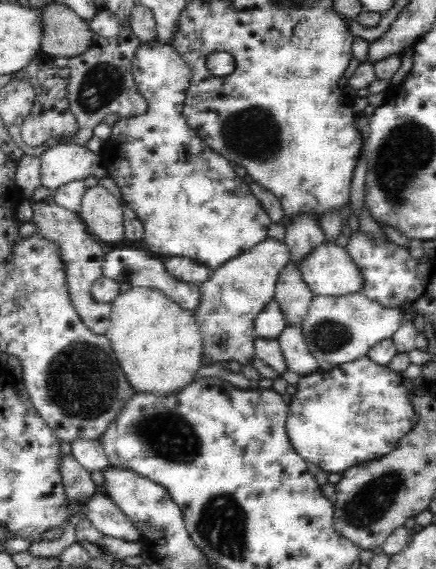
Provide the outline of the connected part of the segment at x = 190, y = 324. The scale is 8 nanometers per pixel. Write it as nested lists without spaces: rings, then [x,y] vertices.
[[[134,287],[112,301],[110,328],[106,336],[137,393],[177,393],[195,381],[204,342],[191,310],[183,310],[160,291]]]

